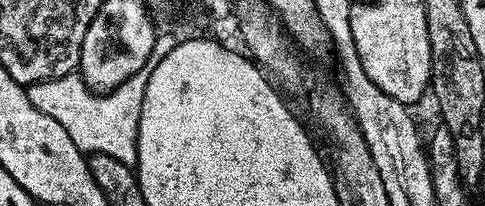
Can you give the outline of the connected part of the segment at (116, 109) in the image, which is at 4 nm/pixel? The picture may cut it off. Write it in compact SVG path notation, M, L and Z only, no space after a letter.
M151 65L143 66L138 72L134 72L134 76L130 76L130 80L107 92L92 90L79 73L73 72L66 76L35 82L34 85L27 87L28 99L30 104L34 104L34 108L38 108L38 112L46 112L46 116L58 120L58 124L66 128L70 140L74 140L76 147L83 150L85 155L114 156L114 160L122 160L122 164L135 167L138 152L138 120L142 116L142 96L146 96L146 82L150 80L151 71Z

